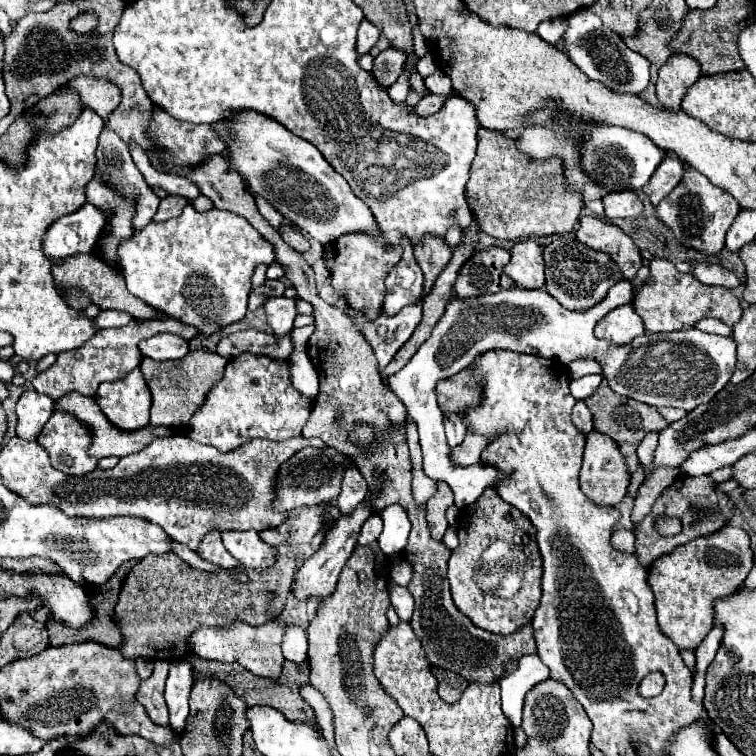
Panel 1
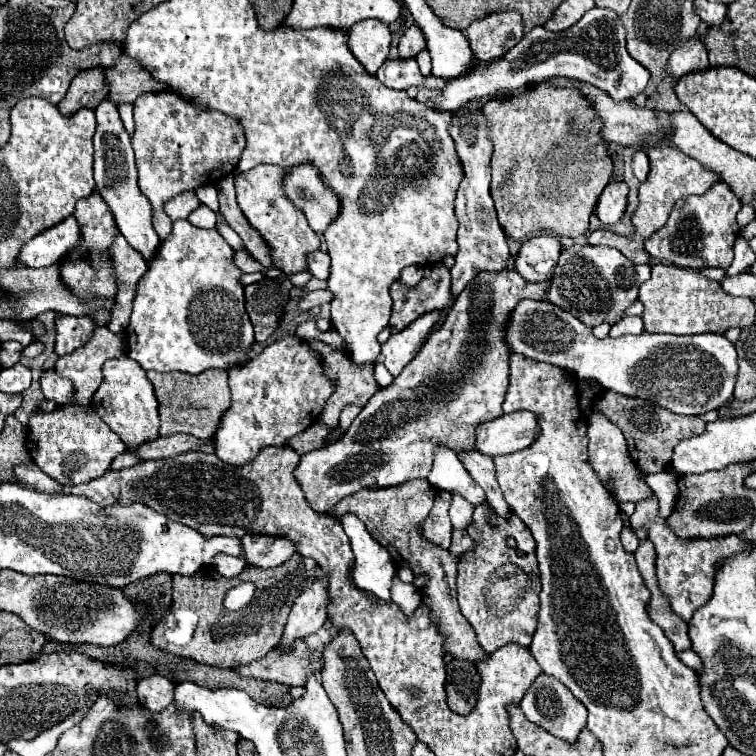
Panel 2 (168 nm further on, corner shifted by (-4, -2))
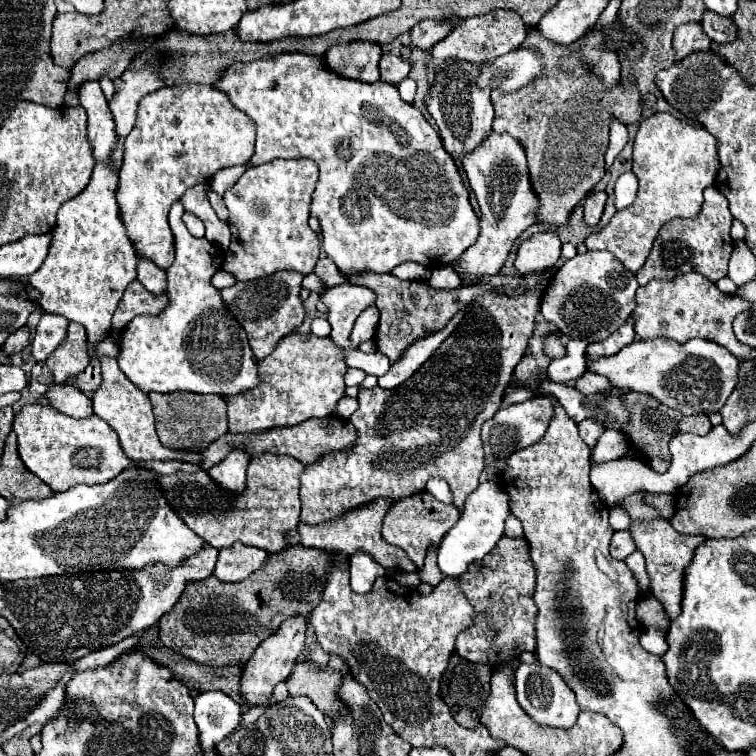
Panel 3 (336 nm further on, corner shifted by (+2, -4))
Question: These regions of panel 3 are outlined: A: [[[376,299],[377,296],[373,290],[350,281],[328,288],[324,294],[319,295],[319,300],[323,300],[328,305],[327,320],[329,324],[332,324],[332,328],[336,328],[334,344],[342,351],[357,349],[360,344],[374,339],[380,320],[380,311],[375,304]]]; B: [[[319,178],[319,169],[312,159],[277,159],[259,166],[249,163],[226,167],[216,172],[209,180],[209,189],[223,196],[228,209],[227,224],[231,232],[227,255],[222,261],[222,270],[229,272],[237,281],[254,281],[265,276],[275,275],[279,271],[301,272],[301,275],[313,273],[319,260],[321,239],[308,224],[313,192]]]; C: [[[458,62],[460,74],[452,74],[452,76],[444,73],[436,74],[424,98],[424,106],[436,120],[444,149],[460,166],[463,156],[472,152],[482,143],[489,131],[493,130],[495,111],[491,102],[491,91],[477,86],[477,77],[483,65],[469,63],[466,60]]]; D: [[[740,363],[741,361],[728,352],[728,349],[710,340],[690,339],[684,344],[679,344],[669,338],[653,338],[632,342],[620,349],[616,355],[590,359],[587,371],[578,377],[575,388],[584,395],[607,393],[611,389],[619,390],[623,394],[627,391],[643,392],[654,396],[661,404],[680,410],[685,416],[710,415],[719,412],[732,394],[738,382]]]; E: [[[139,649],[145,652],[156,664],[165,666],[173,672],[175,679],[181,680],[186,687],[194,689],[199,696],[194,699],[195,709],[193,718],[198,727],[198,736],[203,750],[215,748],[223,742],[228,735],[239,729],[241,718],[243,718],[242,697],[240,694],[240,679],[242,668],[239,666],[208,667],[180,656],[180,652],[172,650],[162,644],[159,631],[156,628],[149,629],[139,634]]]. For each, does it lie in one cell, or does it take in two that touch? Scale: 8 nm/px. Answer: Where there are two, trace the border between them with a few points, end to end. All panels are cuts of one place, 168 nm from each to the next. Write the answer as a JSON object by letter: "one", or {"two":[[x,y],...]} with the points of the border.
{"A":{"two":[[374,304],[370,305],[351,326],[349,342],[355,348]]},"B":{"two":[[251,167],[236,181],[223,195]]},"C":"one","D":{"two":[[587,371],[594,371],[602,375],[608,381],[611,388]]},"E":{"two":[[199,693],[209,690],[223,691],[237,703],[241,704]]}}

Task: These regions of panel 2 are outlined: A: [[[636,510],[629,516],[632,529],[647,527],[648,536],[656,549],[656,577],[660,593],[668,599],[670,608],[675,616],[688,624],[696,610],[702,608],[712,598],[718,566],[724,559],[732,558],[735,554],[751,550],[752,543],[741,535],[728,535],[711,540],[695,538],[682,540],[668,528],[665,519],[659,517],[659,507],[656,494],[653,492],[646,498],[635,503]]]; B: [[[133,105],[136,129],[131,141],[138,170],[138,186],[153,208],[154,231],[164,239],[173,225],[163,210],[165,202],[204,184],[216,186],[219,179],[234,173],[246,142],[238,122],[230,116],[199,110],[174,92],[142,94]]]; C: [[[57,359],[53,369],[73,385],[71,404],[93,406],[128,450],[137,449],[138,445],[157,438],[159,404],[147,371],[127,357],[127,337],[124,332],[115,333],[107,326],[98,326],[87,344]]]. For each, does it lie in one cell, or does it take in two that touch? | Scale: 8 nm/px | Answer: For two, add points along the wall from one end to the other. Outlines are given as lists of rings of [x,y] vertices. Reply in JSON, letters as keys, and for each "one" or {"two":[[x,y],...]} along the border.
{"A":"one","B":"one","C":{"two":[[126,355],[110,358],[102,366],[102,381],[91,397],[89,405]]}}

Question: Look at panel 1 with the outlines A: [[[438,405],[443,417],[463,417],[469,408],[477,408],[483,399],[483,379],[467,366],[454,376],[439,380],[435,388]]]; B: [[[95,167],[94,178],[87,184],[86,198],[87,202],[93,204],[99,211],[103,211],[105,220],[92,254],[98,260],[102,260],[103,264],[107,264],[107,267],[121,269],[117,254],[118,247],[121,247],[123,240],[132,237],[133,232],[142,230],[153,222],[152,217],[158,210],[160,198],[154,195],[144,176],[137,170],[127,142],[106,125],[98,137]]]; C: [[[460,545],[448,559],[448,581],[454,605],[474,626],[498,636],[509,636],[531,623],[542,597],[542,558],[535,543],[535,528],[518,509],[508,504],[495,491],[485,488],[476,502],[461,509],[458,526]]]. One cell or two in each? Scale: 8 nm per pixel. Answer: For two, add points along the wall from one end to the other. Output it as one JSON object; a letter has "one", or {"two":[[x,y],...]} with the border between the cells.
{"A":"one","B":{"two":[[96,167],[99,171],[98,179],[105,186],[134,204],[130,223],[135,230]]},"C":"one"}

